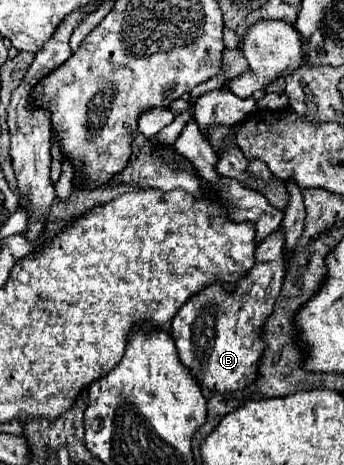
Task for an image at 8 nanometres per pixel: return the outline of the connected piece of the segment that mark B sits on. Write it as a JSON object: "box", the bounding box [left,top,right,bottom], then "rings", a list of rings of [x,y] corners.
{"box":[170,230,284,392],"rings":[[[278,230],[272,236],[268,236],[262,244],[258,244],[258,248],[256,248],[256,266],[248,272],[246,278],[240,280],[240,284],[238,284],[238,288],[234,288],[234,292],[228,294],[216,282],[214,286],[208,286],[206,290],[202,290],[194,298],[190,298],[180,308],[176,318],[172,320],[170,334],[176,342],[180,362],[190,370],[190,374],[194,376],[194,380],[198,382],[198,386],[202,390],[236,392],[236,390],[242,390],[242,388],[254,384],[262,352],[268,346],[264,342],[264,324],[272,314],[274,302],[276,302],[276,298],[280,294],[280,288],[282,288],[282,282],[284,282],[284,254],[282,254],[282,250],[284,250],[284,232]]]}

